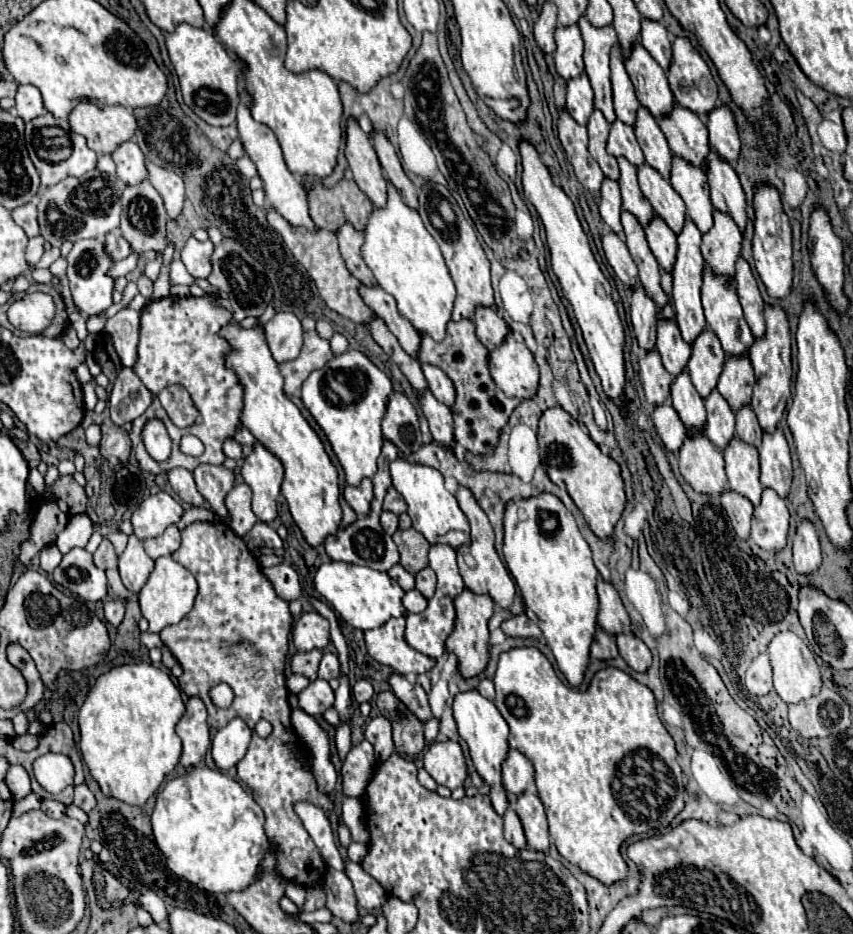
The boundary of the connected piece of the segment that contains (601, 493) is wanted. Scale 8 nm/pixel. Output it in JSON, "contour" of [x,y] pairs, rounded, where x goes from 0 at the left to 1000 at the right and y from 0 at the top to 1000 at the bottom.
{"contour":[[[649,436],[638,440],[633,446],[633,459],[631,459],[631,476],[633,476],[633,491],[635,500],[640,502],[642,511],[649,517],[661,517],[661,524],[685,551],[689,564],[699,571],[699,575],[706,575],[706,579],[713,579],[720,571],[720,562],[729,554],[734,545],[734,530],[732,530],[732,515],[727,509],[727,498],[713,489],[706,487],[703,479],[692,470],[689,461],[671,449],[659,436]]]}

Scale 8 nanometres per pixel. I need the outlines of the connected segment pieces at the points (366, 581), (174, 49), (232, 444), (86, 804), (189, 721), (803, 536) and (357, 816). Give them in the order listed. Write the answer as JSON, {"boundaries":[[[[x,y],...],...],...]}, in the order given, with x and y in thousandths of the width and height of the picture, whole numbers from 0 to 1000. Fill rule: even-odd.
{"boundaries":[[[[399,601],[380,603],[375,605],[368,618],[368,628],[399,656],[399,661],[408,669],[422,676],[448,671],[460,661],[476,658],[476,650],[471,648],[474,631],[464,622],[460,622],[455,613],[434,607],[422,607],[422,605],[399,603]]],[[[213,25],[204,35],[195,35],[195,50],[211,85],[216,110],[244,134],[267,136],[277,132],[279,70],[263,48],[246,33]]],[[[272,468],[263,472],[263,485],[265,485],[265,489],[270,489],[270,491],[277,491],[277,494],[284,491],[284,479],[281,479],[281,474],[277,474]]],[[[101,838],[87,843],[87,862],[91,862],[94,866],[98,866],[101,870],[110,866],[113,862],[113,855],[110,855],[110,849],[103,845]]],[[[223,746],[218,763],[206,776],[206,785],[213,791],[211,819],[216,823],[232,821],[246,804],[246,778],[242,774],[242,757],[232,746]]],[[[940,556],[933,564],[933,573],[928,579],[931,588],[931,605],[933,611],[947,616],[961,605],[961,579],[959,569],[950,556]]],[[[403,855],[401,858],[401,877],[410,885],[413,900],[420,903],[431,903],[431,890],[427,883],[427,873],[424,873],[424,860],[422,855]]]]}

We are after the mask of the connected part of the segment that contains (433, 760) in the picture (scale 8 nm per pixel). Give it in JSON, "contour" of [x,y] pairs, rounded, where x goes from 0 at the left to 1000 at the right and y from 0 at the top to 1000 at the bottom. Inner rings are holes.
{"contour":[[[511,793],[497,806],[497,821],[513,840],[535,845],[546,834],[546,810],[535,793]]]}

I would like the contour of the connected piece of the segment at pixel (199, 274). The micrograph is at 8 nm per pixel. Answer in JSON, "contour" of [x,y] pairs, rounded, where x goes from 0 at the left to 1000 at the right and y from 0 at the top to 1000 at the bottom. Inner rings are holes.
{"contour":[[[227,254],[218,258],[218,264],[213,267],[213,279],[225,297],[242,299],[246,294],[246,271],[249,269],[251,269],[249,258],[234,260]]]}

